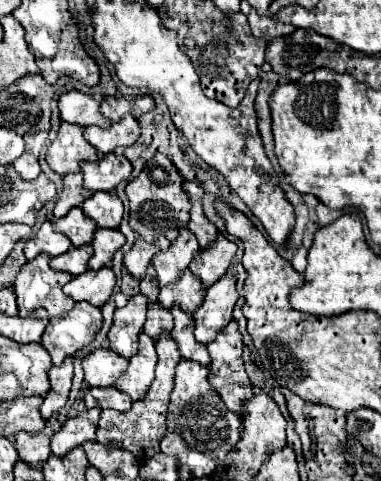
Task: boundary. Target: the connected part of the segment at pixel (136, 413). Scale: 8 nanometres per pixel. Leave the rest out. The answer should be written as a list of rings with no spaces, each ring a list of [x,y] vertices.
[[[163,334],[157,342],[157,368],[155,368],[155,380],[151,388],[147,390],[147,396],[143,400],[133,402],[133,408],[129,412],[115,412],[115,410],[103,410],[99,418],[99,428],[97,428],[97,442],[103,446],[113,446],[113,448],[127,448],[139,462],[149,460],[155,456],[159,450],[159,440],[167,432],[165,424],[165,414],[167,414],[167,404],[169,404],[169,394],[175,384],[175,364],[179,364],[181,354],[177,350],[177,344],[169,334]]]

